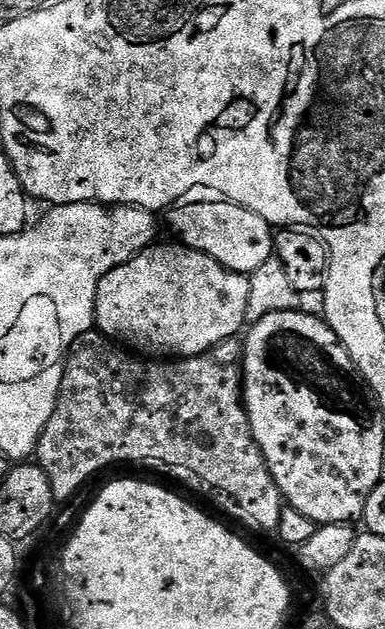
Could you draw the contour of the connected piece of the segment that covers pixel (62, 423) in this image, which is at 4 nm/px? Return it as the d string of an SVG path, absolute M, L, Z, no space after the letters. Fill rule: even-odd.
M99 329L88 330L78 340L74 340L72 349L64 359L64 375L58 392L58 400L46 428L36 445L35 461L50 476L50 488L54 488L57 503L64 504L67 498L72 498L80 490L83 482L88 482L99 470L107 466L116 466L119 462L157 462L160 466L172 470L172 474L184 486L189 486L196 494L209 498L216 506L221 506L232 518L237 518L248 530L269 530L275 532L280 523L280 513L286 505L284 497L280 495L278 484L274 484L274 476L270 476L266 460L258 448L252 435L248 413L244 407L244 391L242 389L242 367L244 365L244 343L239 337L228 338L222 344L210 348L208 353L200 354L196 358L182 358L179 360L145 360L140 356L133 356L125 352L113 339L101 334Z

